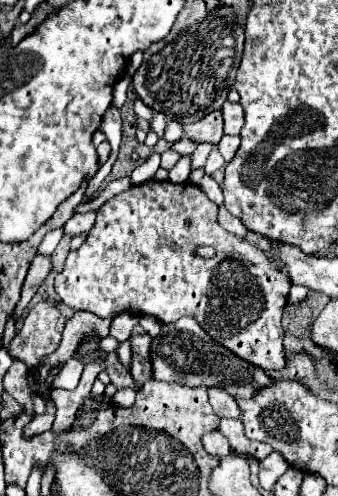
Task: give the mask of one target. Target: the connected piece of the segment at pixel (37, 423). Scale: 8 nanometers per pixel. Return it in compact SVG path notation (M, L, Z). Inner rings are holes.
M48 400L46 402L46 414L44 416L34 416L32 422L24 428L24 438L32 438L36 434L42 434L46 430L52 428L52 422L54 422L54 416L56 416L56 408L54 408L54 402Z

